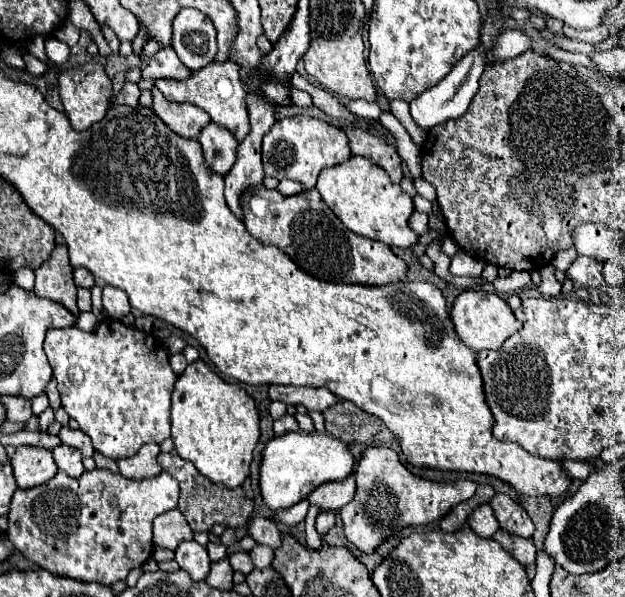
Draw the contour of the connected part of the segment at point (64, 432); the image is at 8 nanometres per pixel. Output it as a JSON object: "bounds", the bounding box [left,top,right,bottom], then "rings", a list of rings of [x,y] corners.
{"bounds":[60,428,94,458],"rings":[[[62,428],[62,430],[60,430],[60,438],[62,438],[62,444],[68,444],[68,446],[74,446],[76,450],[80,450],[80,454],[82,454],[84,458],[94,454],[92,440],[90,440],[90,436],[86,436],[82,430]]]}

